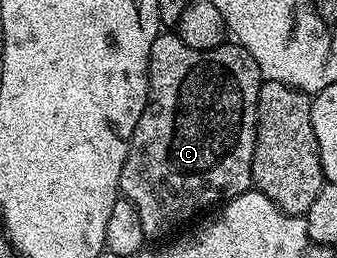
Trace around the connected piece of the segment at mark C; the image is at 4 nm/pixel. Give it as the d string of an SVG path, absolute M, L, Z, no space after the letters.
M176 32L158 33L155 44L151 44L149 53L149 102L135 124L135 132L129 142L127 160L123 164L120 189L123 197L131 200L131 204L135 204L136 210L139 211L139 220L143 224L146 239L161 238L164 234L171 233L180 222L187 221L192 214L197 214L200 210L207 209L208 206L216 207L251 189L253 186L253 153L257 143L257 97L262 81L259 64L255 64L251 52L247 52L241 46L226 44L214 50L187 48L187 44L183 44L183 40Z

